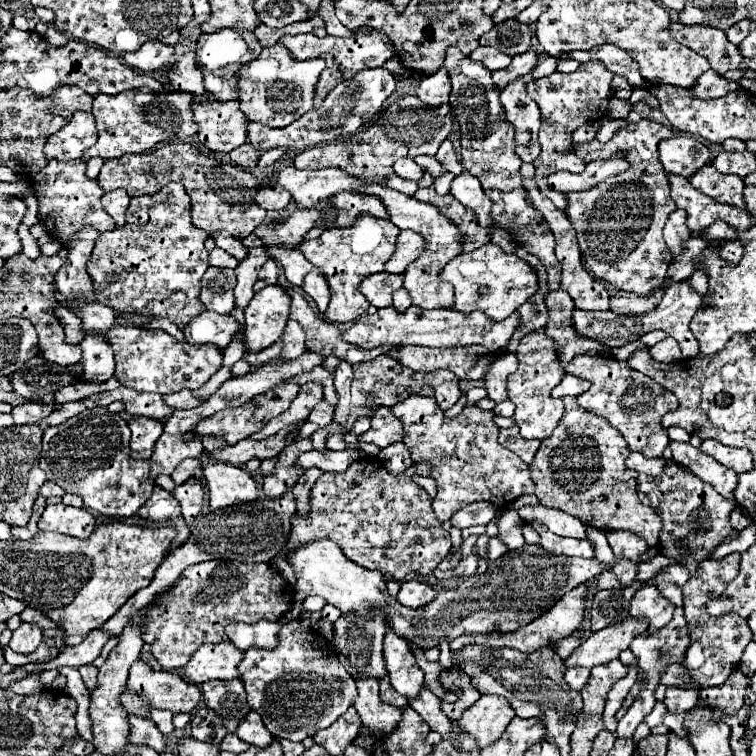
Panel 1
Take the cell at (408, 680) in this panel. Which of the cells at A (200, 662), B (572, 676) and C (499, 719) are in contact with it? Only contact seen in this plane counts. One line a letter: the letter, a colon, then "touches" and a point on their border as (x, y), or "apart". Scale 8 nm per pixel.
A: apart
B: apart
C: apart

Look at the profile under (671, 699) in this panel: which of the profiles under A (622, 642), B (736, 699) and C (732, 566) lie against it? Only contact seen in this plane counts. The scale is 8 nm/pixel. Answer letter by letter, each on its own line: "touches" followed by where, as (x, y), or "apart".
A: apart
B: touches (699, 695)
C: touches (697, 683)

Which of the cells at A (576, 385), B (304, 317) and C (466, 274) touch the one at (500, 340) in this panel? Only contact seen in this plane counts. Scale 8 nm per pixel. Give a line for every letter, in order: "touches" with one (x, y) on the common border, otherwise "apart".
A: apart
B: touches (355, 344)
C: touches (484, 314)

